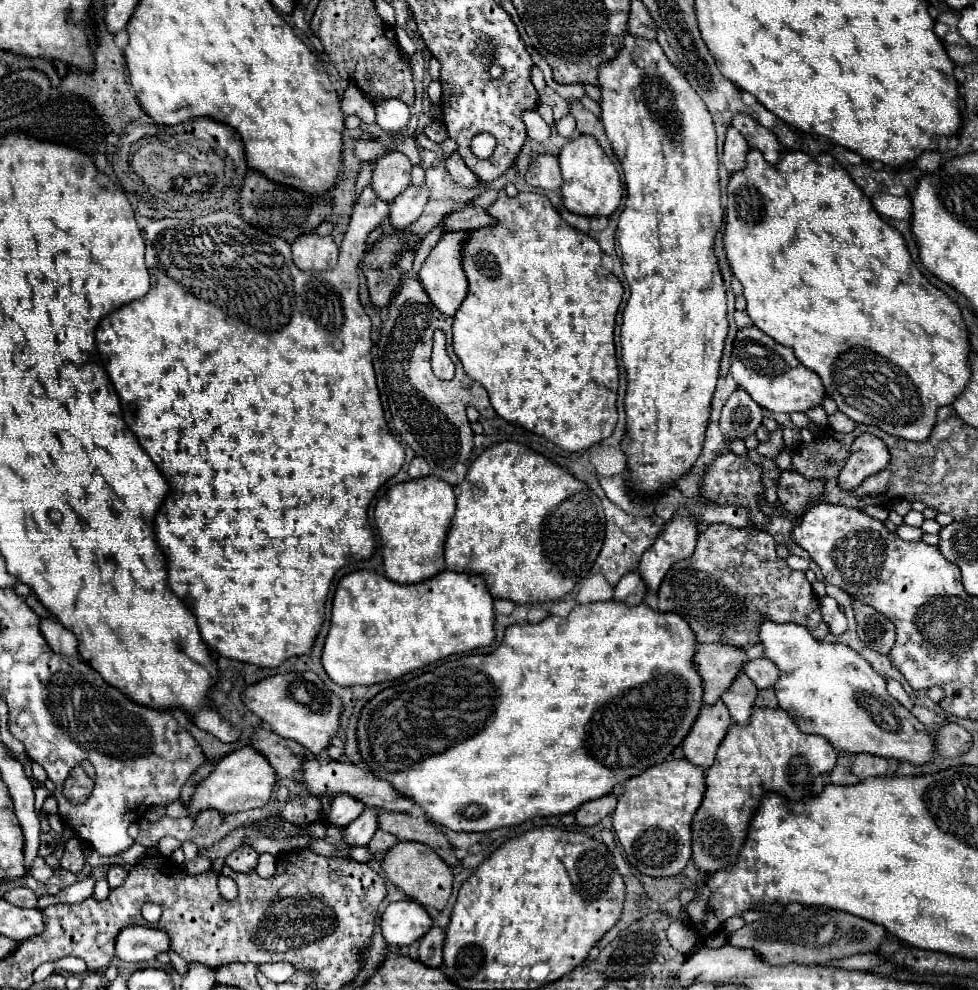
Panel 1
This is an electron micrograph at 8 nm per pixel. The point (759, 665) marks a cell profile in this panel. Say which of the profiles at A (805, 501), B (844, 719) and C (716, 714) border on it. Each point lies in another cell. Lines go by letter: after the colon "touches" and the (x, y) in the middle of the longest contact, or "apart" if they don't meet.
A: apart
B: touches (777, 669)
C: apart

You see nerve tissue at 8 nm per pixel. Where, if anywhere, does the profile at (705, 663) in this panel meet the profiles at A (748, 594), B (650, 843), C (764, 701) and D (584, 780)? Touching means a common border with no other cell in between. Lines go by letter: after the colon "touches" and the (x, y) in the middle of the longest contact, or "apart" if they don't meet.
A: touches (721, 643)
B: apart
C: apart
D: touches (698, 674)

